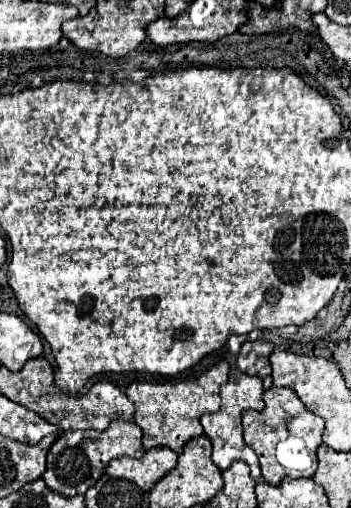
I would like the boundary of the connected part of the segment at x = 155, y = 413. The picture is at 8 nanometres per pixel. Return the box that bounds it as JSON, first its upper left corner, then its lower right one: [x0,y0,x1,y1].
[128,361,228,453]

